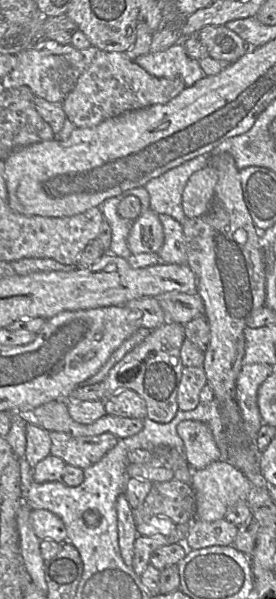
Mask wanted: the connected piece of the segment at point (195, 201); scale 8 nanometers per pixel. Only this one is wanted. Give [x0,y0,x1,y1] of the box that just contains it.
[182,166,217,218]

